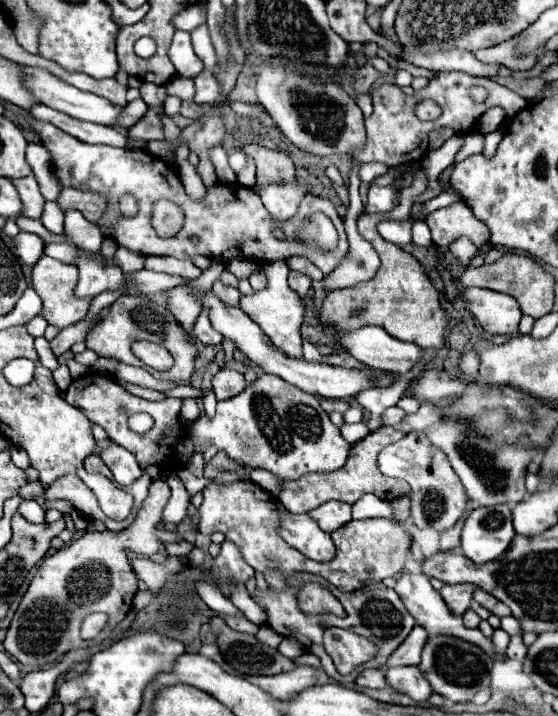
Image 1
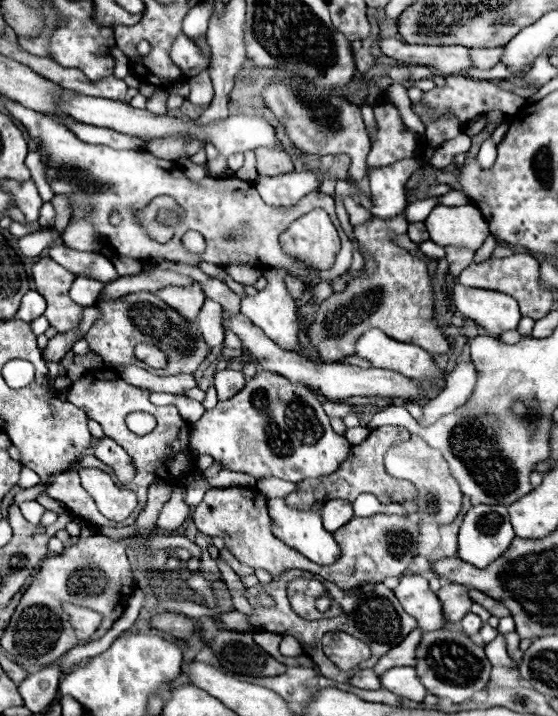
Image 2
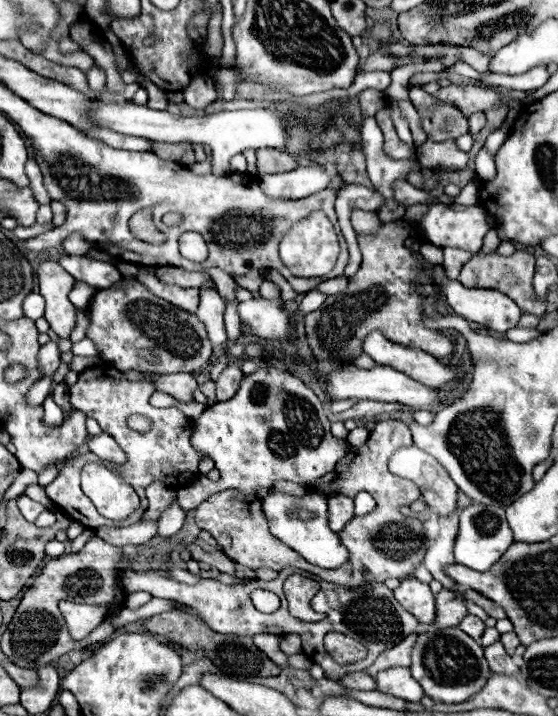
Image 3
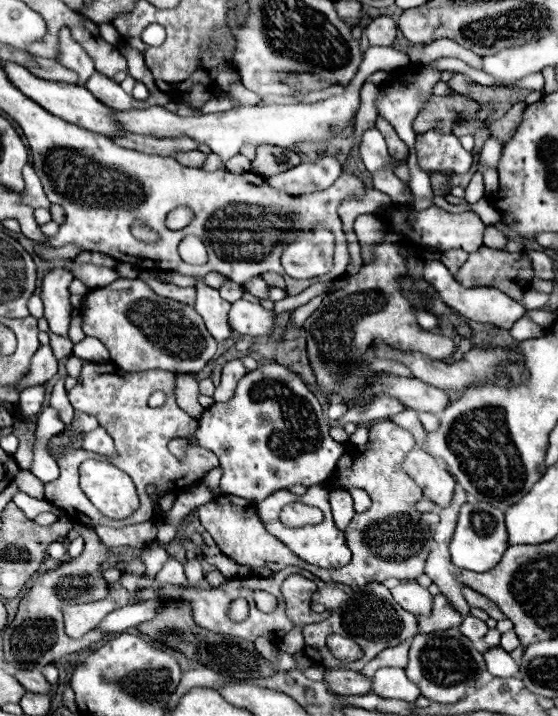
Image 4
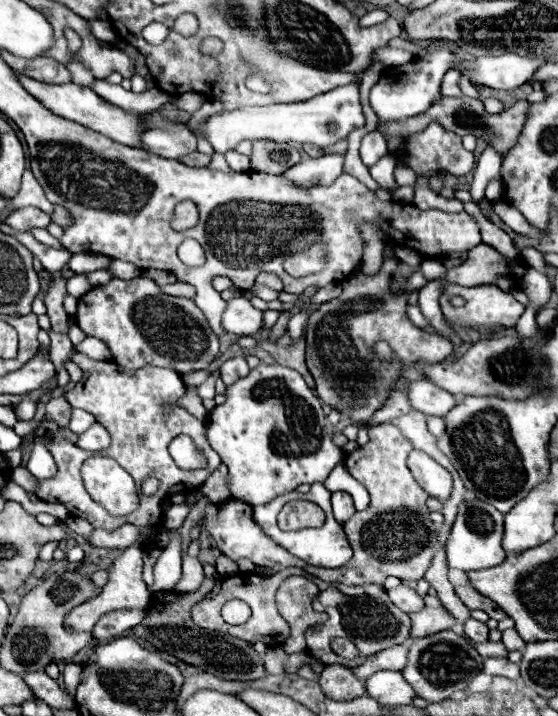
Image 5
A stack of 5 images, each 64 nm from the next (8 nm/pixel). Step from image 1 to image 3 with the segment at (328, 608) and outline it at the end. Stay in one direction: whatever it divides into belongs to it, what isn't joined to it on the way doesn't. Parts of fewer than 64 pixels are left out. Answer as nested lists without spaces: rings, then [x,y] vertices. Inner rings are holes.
[[[292,574],[284,582],[284,594],[288,598],[288,610],[294,618],[302,622],[318,622],[324,620],[326,614],[314,612],[310,606],[310,598],[320,590],[320,584],[314,580],[308,580],[304,576]]]

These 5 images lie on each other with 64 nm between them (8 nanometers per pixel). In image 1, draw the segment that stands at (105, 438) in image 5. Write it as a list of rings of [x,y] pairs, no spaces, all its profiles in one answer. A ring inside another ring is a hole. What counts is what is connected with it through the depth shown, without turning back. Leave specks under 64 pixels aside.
[[[110,442],[106,448],[102,448],[98,452],[98,456],[104,460],[104,464],[112,470],[114,480],[122,486],[130,486],[134,480],[138,480],[140,476],[140,468],[138,462],[134,460],[134,456],[124,450],[122,446]]]

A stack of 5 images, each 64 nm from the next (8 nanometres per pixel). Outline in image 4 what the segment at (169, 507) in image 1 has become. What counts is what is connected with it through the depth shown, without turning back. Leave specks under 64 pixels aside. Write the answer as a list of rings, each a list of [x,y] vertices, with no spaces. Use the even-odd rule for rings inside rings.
[[[170,524],[158,526],[158,536],[156,536],[156,540],[158,540],[160,544],[170,544],[170,542],[174,540],[174,536],[176,536],[176,530],[178,530],[178,526],[170,526]]]

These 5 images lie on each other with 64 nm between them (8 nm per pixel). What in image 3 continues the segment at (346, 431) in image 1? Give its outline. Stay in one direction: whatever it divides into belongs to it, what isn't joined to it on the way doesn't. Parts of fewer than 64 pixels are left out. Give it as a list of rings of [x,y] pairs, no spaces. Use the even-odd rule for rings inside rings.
[[[358,426],[358,428],[354,428],[354,430],[348,434],[346,440],[348,440],[350,446],[362,446],[362,444],[368,440],[368,434],[370,434],[370,432],[368,432],[364,426]]]

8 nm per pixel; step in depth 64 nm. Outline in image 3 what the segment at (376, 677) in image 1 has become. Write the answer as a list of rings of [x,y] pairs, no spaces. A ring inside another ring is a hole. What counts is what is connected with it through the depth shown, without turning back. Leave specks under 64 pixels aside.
[[[350,672],[350,674],[342,676],[338,682],[340,682],[344,688],[348,688],[348,690],[362,690],[362,692],[366,692],[366,690],[376,690],[374,678],[368,676],[366,672]]]

